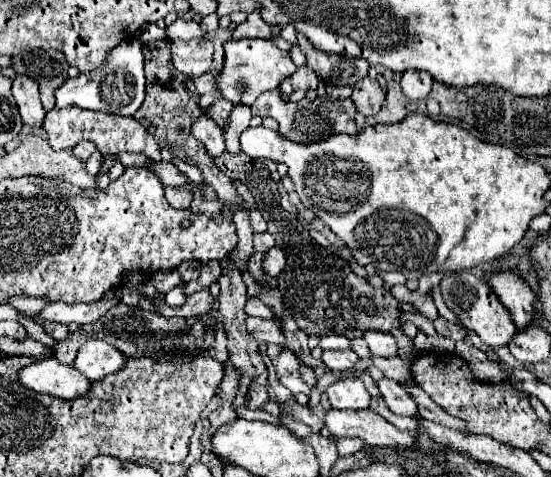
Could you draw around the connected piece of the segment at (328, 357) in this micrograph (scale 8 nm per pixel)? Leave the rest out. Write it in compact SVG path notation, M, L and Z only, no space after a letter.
M342 349L342 351L324 351L322 353L322 363L330 371L346 371L350 369L360 357L352 349Z

